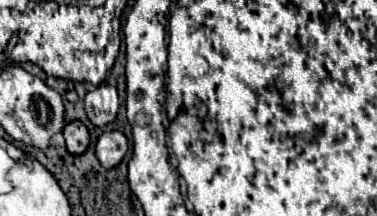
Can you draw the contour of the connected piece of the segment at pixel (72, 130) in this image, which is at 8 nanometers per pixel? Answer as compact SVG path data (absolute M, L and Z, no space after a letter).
M74 120L64 126L64 138L66 138L66 148L70 154L82 154L88 148L88 130L82 122Z

